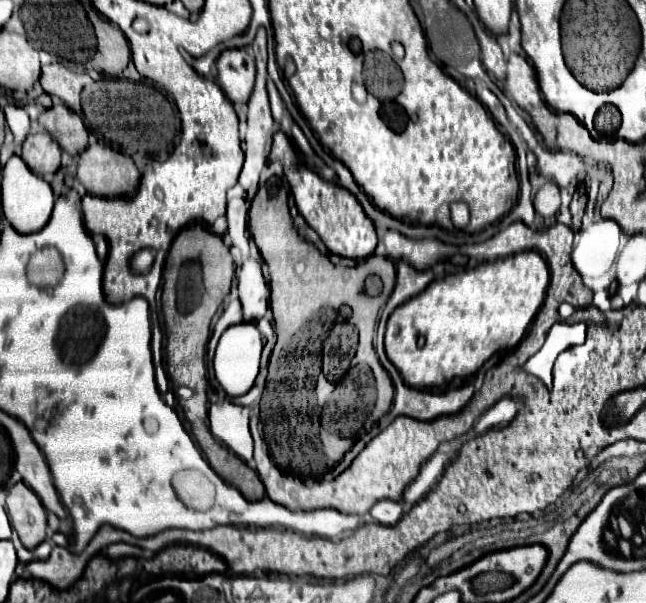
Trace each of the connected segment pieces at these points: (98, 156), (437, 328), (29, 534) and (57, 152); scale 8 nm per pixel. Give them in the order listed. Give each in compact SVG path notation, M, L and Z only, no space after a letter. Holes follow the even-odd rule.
M93 143L79 153L77 179L91 195L121 197L133 195L139 185L139 169L129 155L111 149L105 143Z
M535 251L515 253L497 261L485 261L469 271L435 279L431 285L427 285L427 289L423 289L423 293L419 293L419 297L411 297L407 305L399 305L399 309L391 313L391 321L387 321L385 333L387 357L393 365L397 365L405 383L419 389L443 385L453 377L473 375L495 351L505 347L511 349L523 339L545 299L547 285L547 261ZM421 337L425 341L423 345L419 345Z
M15 483L9 493L7 493L7 515L11 521L11 527L19 533L19 539L23 541L23 545L27 549L33 549L35 545L39 545L45 535L47 535L47 513L43 503L39 501L39 497L25 485L25 483Z
M29 133L23 141L21 157L27 167L41 177L53 175L61 167L61 147L49 133Z

